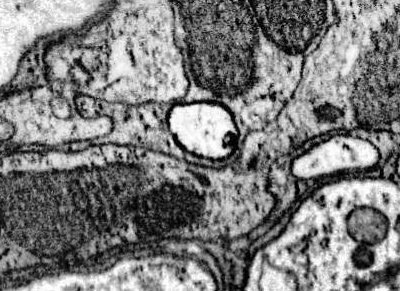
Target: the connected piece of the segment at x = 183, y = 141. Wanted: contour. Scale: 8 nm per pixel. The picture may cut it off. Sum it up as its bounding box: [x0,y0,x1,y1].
[169,102,237,160]

